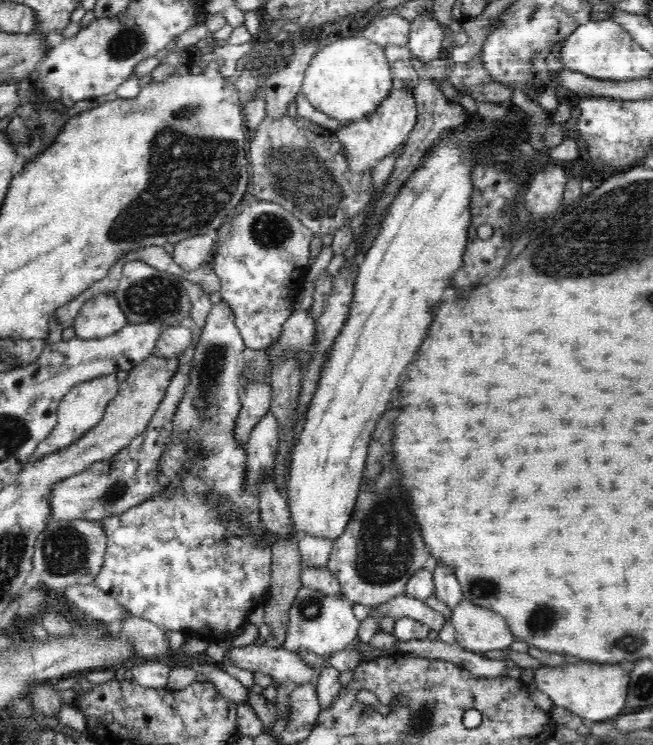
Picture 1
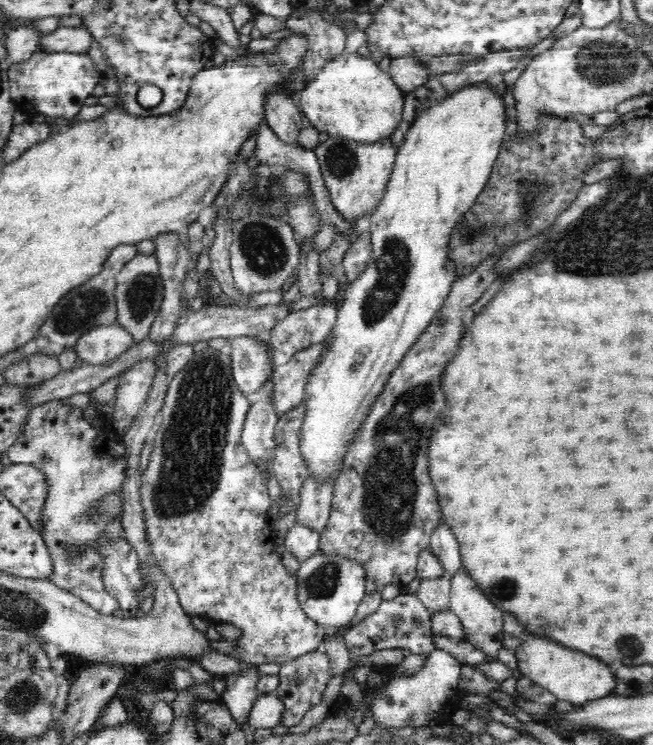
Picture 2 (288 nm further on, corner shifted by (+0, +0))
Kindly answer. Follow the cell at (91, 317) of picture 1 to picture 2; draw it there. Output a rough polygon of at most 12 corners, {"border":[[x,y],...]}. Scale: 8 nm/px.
{"border":[[120,324],[76,342],[80,364],[110,366],[132,346]]}

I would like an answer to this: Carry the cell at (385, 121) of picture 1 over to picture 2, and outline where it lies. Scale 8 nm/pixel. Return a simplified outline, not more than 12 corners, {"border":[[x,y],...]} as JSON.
{"border":[[328,138],[314,152],[330,202],[372,218],[398,150]]}

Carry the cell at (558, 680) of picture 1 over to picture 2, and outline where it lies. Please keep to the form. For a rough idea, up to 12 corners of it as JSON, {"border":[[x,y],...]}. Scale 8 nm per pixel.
{"border":[[552,638],[514,648],[522,676],[582,706],[614,694],[614,664]]}

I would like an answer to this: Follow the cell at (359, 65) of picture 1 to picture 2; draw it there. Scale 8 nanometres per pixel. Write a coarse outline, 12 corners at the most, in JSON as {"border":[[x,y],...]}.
{"border":[[366,52],[302,92],[308,126],[374,144],[404,122],[404,92]]}

